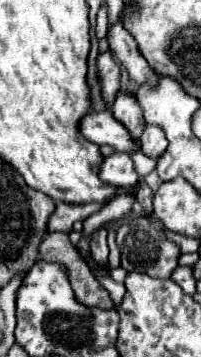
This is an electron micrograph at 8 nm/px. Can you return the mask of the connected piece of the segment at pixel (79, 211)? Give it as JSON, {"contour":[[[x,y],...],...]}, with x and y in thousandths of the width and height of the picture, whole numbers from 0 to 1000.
{"contour":[[[284,569],[284,585],[234,619],[234,653],[303,647],[343,653],[373,619],[423,619],[443,602],[512,585],[522,569],[413,569],[413,574],[343,574],[343,569]]]}

